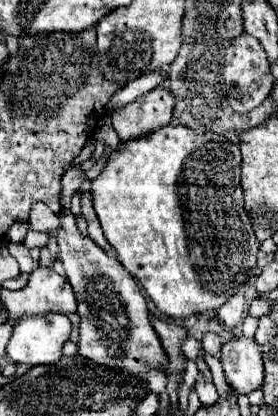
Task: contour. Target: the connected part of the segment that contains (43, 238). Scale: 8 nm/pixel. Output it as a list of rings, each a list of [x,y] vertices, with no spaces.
[[[30,229],[28,235],[26,235],[26,239],[24,239],[22,243],[24,243],[28,249],[30,249],[30,247],[46,247],[46,243],[48,243],[48,233],[40,233],[40,231]]]

